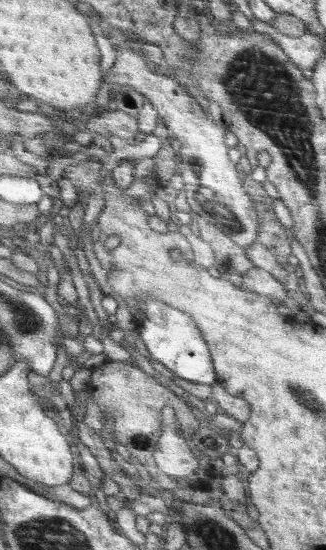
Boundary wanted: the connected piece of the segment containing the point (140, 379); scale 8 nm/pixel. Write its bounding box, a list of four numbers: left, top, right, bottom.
[89,361,200,492]

